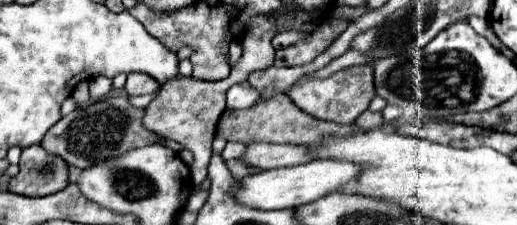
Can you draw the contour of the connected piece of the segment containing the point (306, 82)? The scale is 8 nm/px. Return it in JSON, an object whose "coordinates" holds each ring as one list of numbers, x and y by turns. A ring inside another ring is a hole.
{"coordinates":[[352,65,342,71,332,73,330,77,314,77,314,75,304,75,300,77,286,93,292,97,292,103,298,109,304,109,304,113,324,119,324,121,336,121,340,125,354,125,356,117,364,113,374,99,374,77,372,77,372,65]]}

